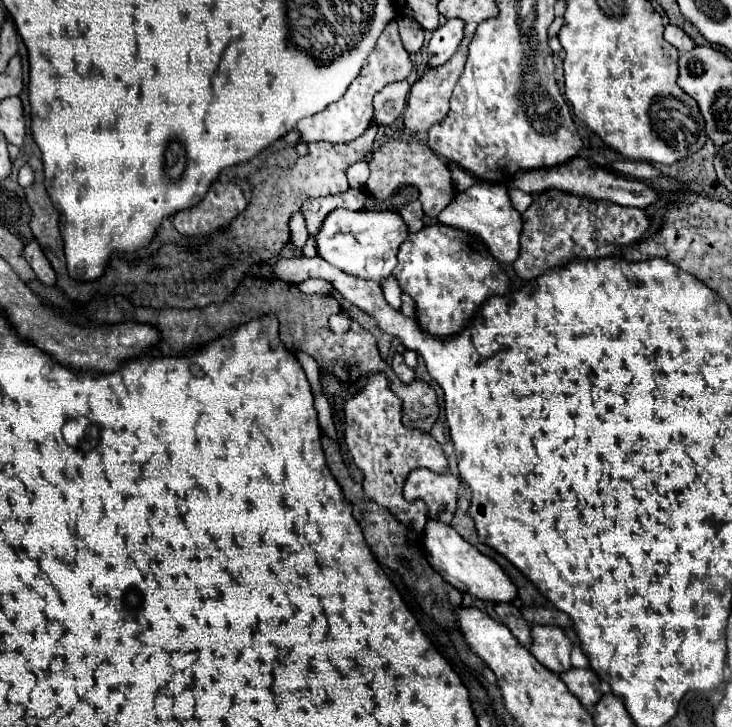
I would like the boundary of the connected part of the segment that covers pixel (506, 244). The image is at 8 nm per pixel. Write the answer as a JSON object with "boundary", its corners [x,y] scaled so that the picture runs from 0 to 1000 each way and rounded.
{"boundary":[[[650,249],[639,263],[623,265],[623,271],[604,287],[598,296],[598,304],[615,312],[626,312],[631,318],[650,320],[661,329],[667,337],[669,348],[683,359],[683,362],[702,362],[708,354],[710,343],[710,320],[713,320],[713,296],[702,287],[694,260],[683,252],[669,252],[669,249]]]}

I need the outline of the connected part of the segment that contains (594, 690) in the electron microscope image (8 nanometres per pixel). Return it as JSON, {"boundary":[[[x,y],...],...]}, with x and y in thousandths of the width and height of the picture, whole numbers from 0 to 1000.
{"boundary":[[[776,920],[770,926],[765,926],[765,934],[773,939],[773,945],[779,948],[781,956],[790,959],[790,964],[798,972],[811,972],[814,964],[822,959],[820,950],[820,934],[809,920]]]}

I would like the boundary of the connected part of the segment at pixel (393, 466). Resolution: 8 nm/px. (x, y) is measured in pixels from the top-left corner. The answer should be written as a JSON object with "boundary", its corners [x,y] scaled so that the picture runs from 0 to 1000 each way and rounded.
{"boundary":[[[525,513],[503,516],[500,532],[470,557],[470,598],[478,618],[478,626],[486,642],[497,651],[497,681],[527,697],[546,719],[574,736],[582,722],[582,697],[579,689],[555,689],[549,681],[552,662],[560,648],[585,642],[590,648],[612,648],[612,634],[601,609],[577,590],[557,590],[549,585],[549,552],[530,532]]]}

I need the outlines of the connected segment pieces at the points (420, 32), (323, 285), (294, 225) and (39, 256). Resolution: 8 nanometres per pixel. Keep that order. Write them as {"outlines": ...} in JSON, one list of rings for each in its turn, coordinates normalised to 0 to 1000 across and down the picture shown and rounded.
{"outlines":[[[[541,23],[541,32],[546,37],[546,51],[549,51],[549,59],[555,65],[557,73],[568,73],[574,70],[577,59],[579,59],[579,40],[574,32],[568,32],[563,23]]],[[[440,384],[413,387],[413,389],[407,389],[407,398],[410,398],[413,403],[421,403],[421,406],[426,406],[426,403],[459,403],[456,395],[448,392],[448,387],[440,387]]],[[[413,287],[399,296],[399,301],[396,301],[396,318],[399,318],[399,329],[396,329],[396,331],[399,331],[404,340],[413,340],[413,337],[418,334],[418,329],[421,329]]],[[[44,331],[44,334],[38,334],[38,337],[33,340],[33,356],[41,362],[41,367],[46,370],[49,381],[52,381],[60,392],[74,392],[77,378],[74,378],[66,356],[60,354],[60,348],[57,348],[57,343],[55,343],[55,337],[52,337],[49,331]]]]}

